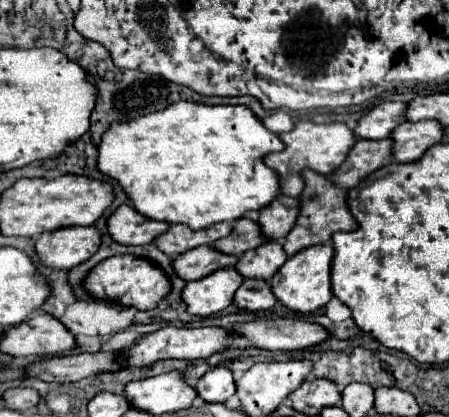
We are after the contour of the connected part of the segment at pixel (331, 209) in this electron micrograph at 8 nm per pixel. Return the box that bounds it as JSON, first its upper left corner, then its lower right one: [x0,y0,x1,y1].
[283,169,357,255]

